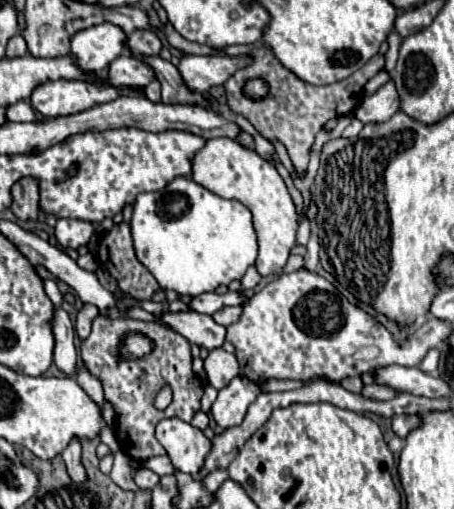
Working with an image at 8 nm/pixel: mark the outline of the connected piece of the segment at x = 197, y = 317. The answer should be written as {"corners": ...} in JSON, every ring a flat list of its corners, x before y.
{"corners":[[195,311,189,313,165,313,161,317,171,329,183,335,187,341,211,351,219,349,225,343,225,327,215,323,213,317,201,315]]}

